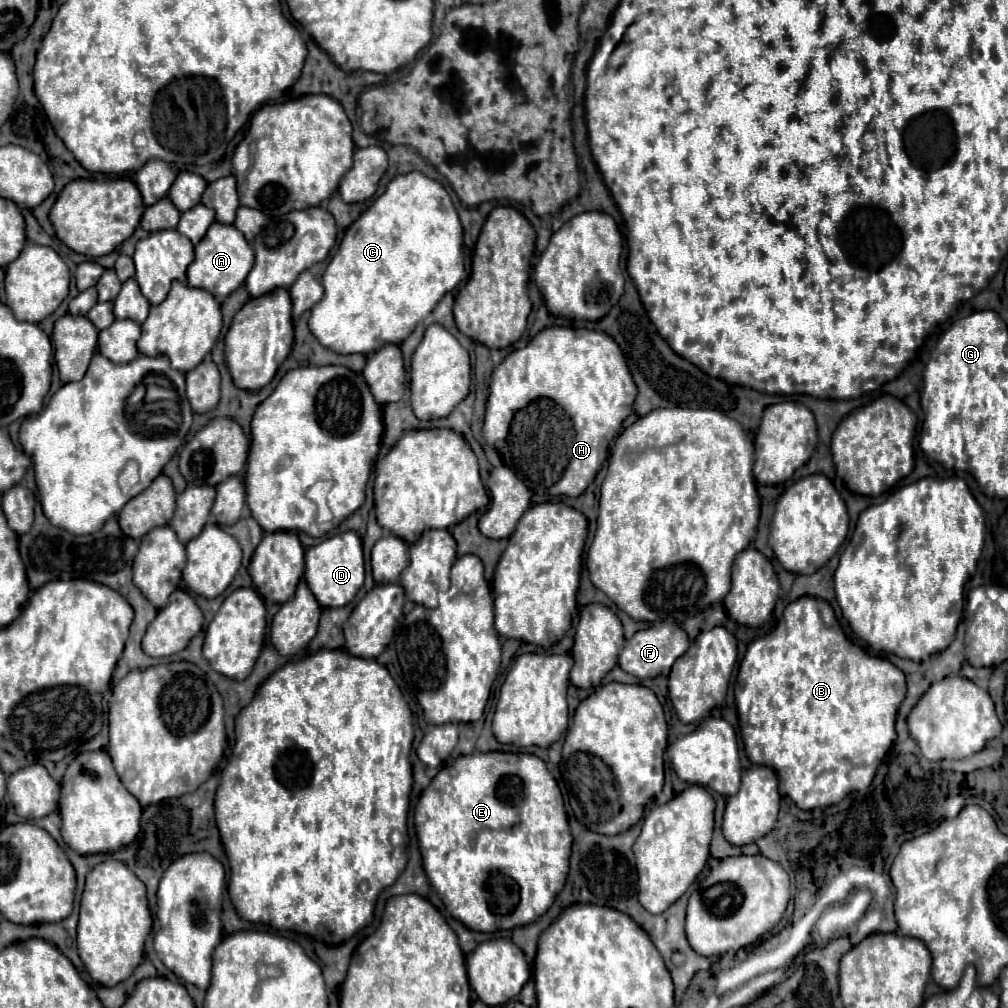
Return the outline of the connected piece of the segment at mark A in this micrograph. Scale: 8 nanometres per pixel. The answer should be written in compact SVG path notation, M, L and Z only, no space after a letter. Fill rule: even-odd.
M212 223L204 239L196 245L196 257L188 267L188 285L196 289L206 289L218 299L228 297L234 293L246 279L246 275L252 269L254 251L246 243L244 235L234 225L220 225Z

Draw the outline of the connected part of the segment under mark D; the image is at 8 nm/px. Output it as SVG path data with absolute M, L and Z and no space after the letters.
M346 531L330 539L324 539L322 543L306 551L304 579L322 607L344 607L346 603L354 599L358 589L364 585L364 565L362 563L364 563L362 541L354 531Z

